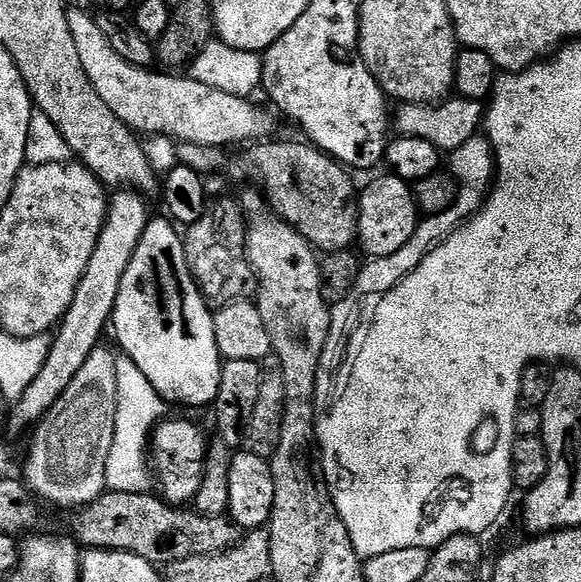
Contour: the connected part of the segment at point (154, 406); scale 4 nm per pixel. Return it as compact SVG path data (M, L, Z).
M120 355L116 358L118 375L118 403L114 423L114 447L110 447L110 459L106 459L106 483L117 493L142 493L150 481L150 434L165 420L166 403L150 387L150 379L138 371L138 363Z

